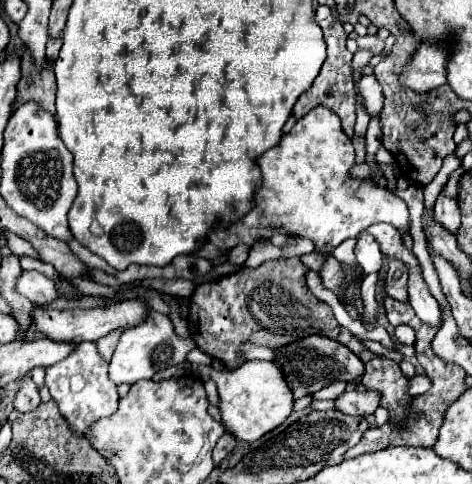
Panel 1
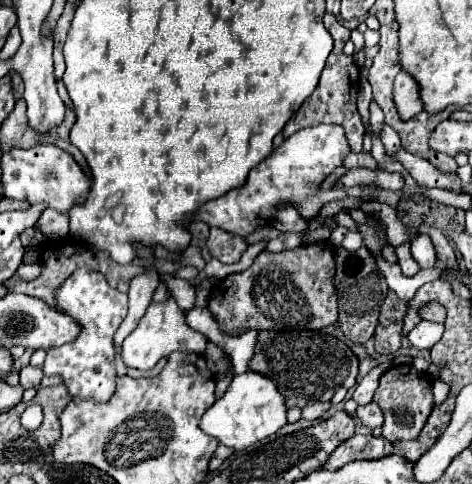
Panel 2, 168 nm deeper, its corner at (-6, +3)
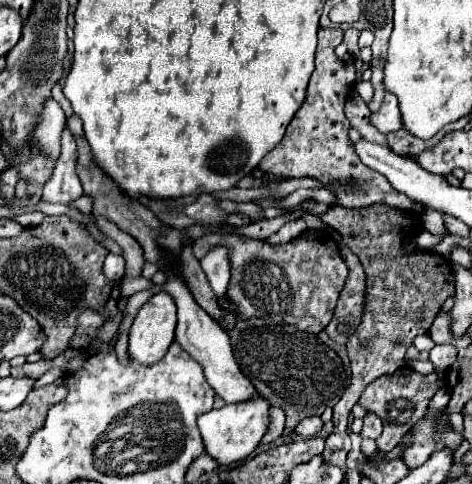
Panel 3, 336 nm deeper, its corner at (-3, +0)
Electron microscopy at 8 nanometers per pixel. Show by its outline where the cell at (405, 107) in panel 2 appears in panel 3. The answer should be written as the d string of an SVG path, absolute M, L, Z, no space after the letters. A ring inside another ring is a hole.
M387 93L387 95L385 95L381 109L371 115L371 123L373 123L381 133L385 133L385 135L403 127L399 103L397 103L397 97L395 97L393 93Z

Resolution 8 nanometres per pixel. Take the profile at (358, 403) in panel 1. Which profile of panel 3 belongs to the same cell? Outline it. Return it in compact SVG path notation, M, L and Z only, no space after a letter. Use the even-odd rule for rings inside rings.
M367 413L365 421L363 421L361 437L371 437L371 439L377 439L377 437L381 435L381 429L383 429L381 419L379 419L375 413Z

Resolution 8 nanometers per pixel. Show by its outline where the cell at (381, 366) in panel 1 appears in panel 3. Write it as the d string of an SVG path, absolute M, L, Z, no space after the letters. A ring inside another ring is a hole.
M403 365L403 367L399 367L399 371L375 379L375 383L371 383L371 387L367 387L363 391L359 405L363 405L367 411L377 413L383 421L383 433L377 437L377 447L381 451L389 453L407 435L407 431L411 431L413 425L423 419L427 405L439 387L441 387L439 375L435 375L435 373L419 375L411 367Z

